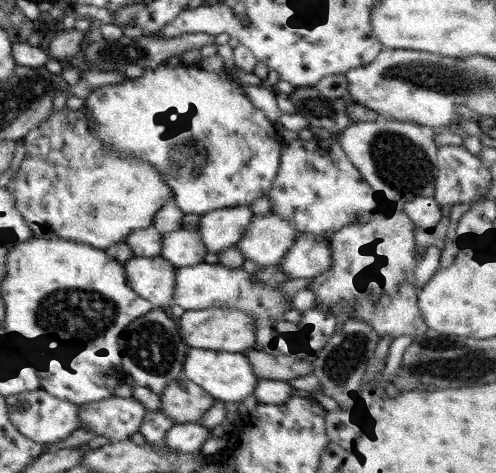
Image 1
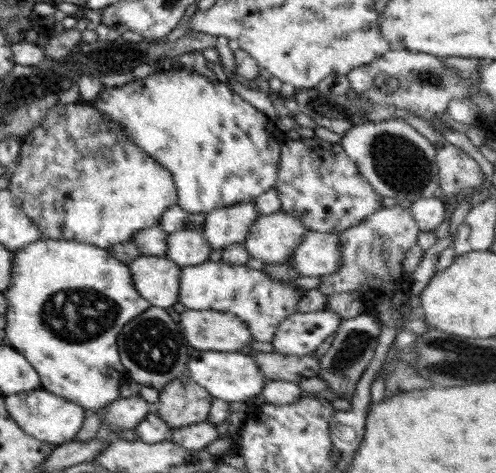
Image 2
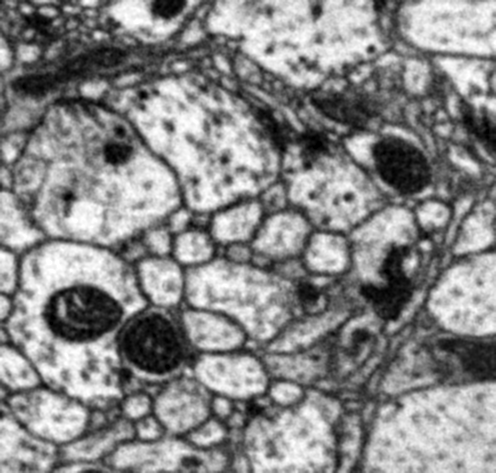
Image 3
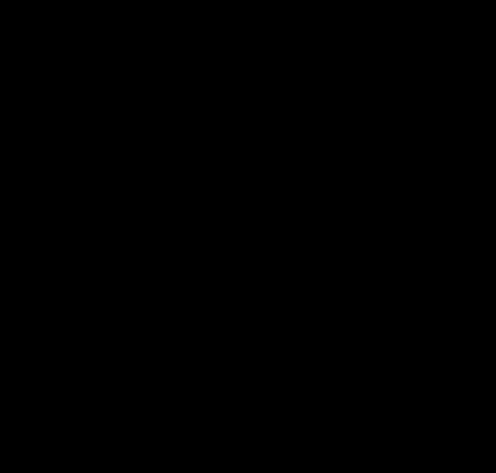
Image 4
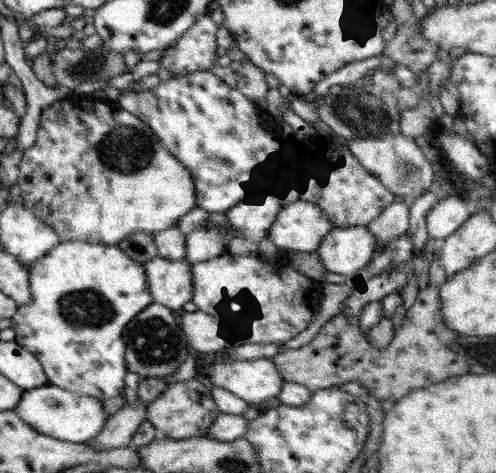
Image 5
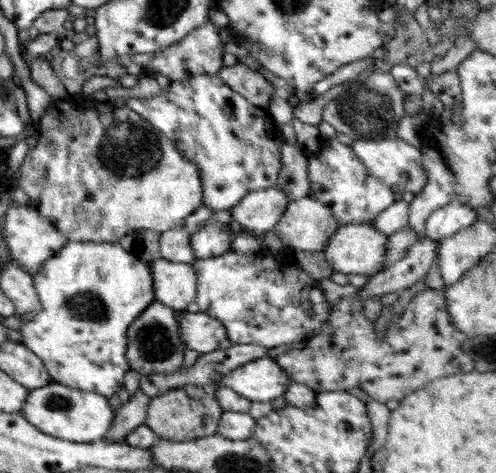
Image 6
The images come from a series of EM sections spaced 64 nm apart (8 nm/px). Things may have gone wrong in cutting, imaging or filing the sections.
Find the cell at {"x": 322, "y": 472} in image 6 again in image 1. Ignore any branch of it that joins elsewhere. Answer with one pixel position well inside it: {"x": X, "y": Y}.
{"x": 282, "y": 447}

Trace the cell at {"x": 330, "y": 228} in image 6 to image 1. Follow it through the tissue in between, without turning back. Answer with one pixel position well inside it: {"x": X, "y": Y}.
{"x": 267, "y": 239}

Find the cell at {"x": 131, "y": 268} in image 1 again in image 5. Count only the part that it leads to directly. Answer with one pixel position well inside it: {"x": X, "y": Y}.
{"x": 170, "y": 281}

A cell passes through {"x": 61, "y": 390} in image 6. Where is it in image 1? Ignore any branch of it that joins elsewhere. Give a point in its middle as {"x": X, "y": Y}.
{"x": 36, "y": 414}

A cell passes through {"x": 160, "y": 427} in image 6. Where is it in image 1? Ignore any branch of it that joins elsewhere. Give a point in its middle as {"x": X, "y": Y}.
{"x": 185, "y": 402}

